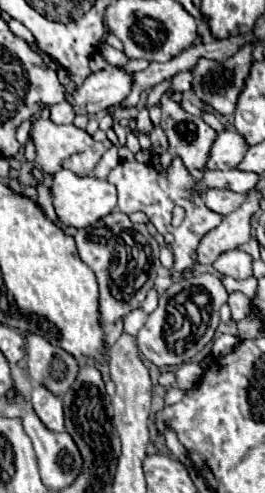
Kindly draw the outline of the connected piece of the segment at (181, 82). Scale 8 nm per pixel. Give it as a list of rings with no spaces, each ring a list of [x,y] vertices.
[[[180,72],[172,78],[174,92],[188,92],[190,90],[190,72]]]

